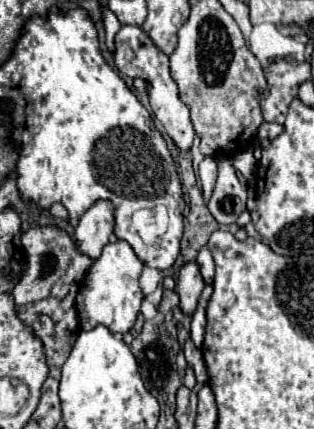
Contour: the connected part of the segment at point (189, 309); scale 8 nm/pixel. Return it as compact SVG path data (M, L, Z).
M189 262L181 268L181 274L177 278L177 294L179 294L179 308L185 316L193 316L201 290L205 288L205 282L199 274L199 266L195 262Z

